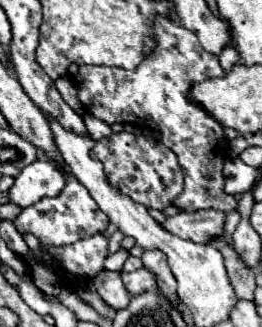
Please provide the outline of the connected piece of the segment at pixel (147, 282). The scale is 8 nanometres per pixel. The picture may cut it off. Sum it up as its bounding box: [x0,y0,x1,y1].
[123,269,155,295]

